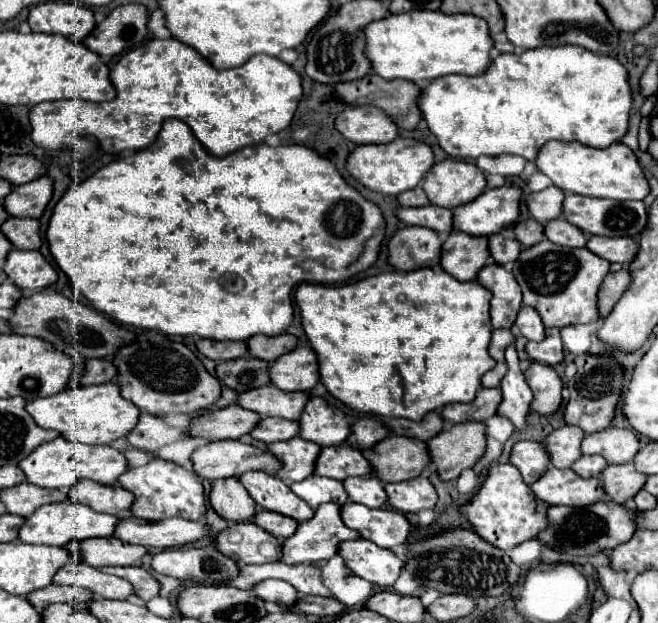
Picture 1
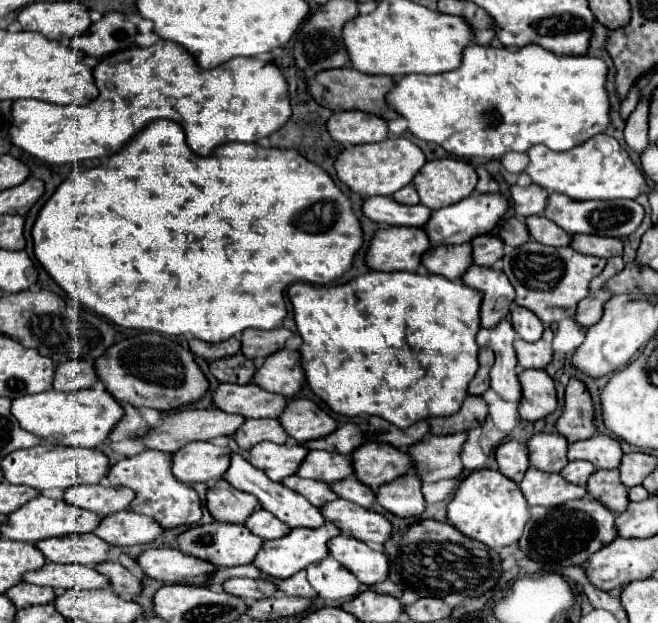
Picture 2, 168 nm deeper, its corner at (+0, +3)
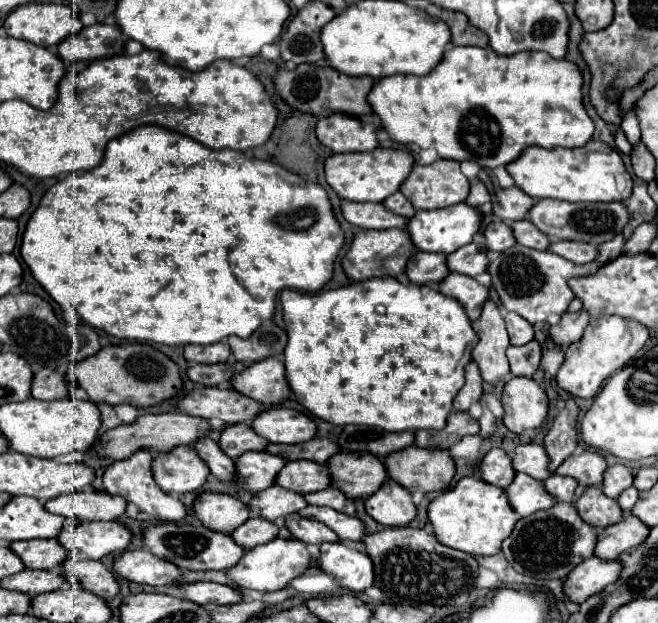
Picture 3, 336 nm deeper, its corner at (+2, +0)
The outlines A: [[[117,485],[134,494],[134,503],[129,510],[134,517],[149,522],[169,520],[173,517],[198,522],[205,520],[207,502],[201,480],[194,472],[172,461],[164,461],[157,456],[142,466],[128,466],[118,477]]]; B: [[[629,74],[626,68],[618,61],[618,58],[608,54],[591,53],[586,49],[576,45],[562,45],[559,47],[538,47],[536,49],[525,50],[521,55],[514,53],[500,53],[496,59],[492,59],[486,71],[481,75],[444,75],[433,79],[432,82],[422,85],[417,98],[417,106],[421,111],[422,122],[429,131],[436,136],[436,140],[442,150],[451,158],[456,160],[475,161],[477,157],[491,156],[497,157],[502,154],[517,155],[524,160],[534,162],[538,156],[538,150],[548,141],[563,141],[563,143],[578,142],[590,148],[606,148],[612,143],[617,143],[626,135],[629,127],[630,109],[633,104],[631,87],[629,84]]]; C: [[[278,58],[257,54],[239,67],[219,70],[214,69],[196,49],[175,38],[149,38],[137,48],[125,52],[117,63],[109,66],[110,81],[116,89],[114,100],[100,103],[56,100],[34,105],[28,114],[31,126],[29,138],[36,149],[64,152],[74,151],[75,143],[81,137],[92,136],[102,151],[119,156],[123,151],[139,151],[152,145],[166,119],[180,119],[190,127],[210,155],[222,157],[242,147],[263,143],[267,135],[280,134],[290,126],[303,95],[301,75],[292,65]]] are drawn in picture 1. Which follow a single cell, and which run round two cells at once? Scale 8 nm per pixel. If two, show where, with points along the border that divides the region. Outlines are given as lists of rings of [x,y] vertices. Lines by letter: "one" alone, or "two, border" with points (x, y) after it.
A: one
B: one
C: one

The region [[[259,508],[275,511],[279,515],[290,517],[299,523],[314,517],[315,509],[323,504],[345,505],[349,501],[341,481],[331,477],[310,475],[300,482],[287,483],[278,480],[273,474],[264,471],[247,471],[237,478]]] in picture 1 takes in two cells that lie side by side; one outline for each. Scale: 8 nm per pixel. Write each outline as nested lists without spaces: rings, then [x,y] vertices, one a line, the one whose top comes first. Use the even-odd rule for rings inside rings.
[[[247,471],[237,478],[259,508],[275,511],[299,523],[314,517],[306,501],[291,492],[289,483],[278,480],[273,474],[264,471]]]
[[[310,475],[300,482],[289,483],[291,492],[306,501],[311,509],[323,504],[345,505],[349,501],[341,481],[331,477]]]

